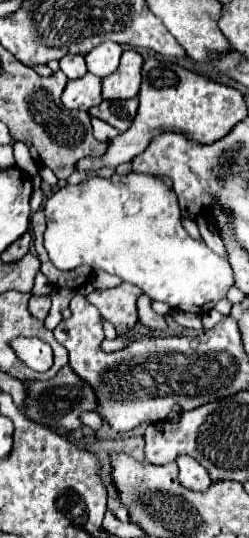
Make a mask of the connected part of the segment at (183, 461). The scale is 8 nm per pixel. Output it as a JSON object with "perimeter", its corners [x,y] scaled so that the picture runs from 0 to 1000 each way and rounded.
{"perimeter":[[[715,846],[707,864],[723,868],[723,898],[739,898],[739,905],[771,909],[771,913],[827,913],[843,905],[843,887],[835,875],[763,846]]]}

